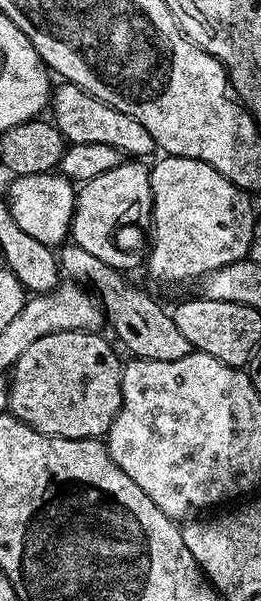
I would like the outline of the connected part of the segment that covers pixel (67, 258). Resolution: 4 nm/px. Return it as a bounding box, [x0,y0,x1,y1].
[58,245,194,361]

